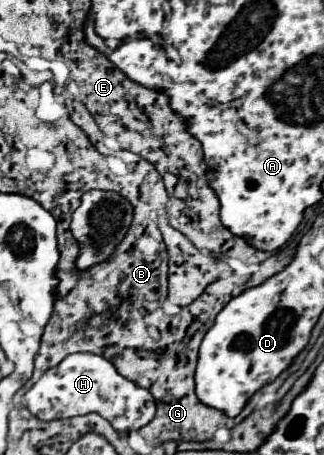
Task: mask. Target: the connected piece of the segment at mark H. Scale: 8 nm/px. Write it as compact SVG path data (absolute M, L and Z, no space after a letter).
M91 353L70 354L56 367L48 369L40 377L40 381L26 391L24 403L26 399L28 411L38 419L52 421L74 415L98 413L106 415L114 429L124 435L148 425L156 413L156 403L148 389L142 389L132 381L124 379L108 359Z

